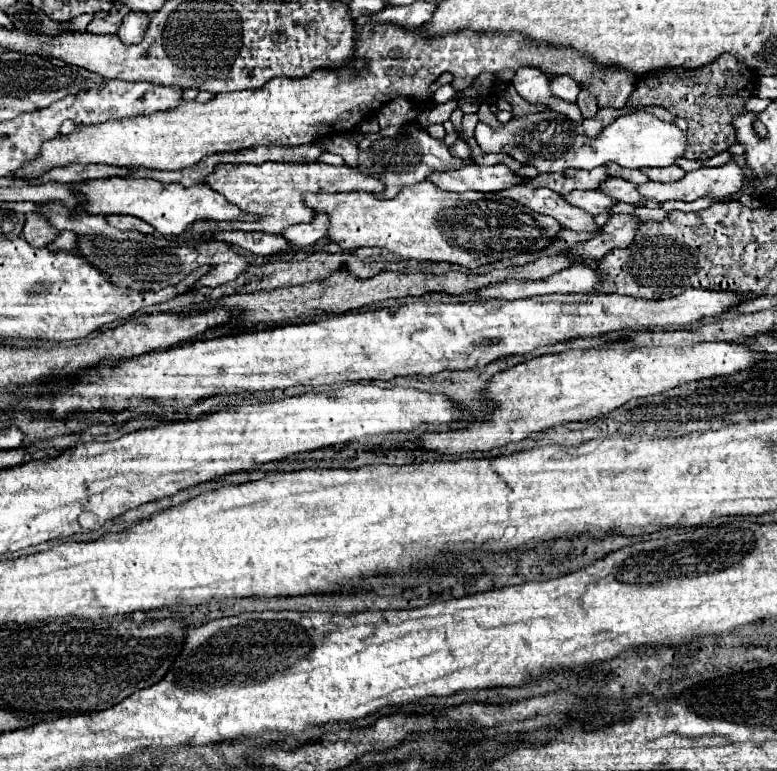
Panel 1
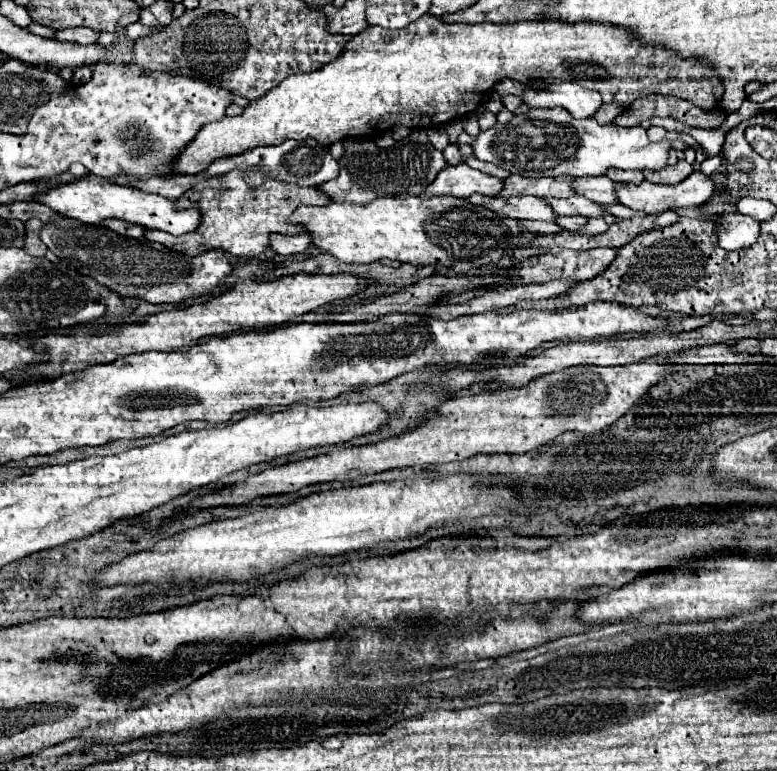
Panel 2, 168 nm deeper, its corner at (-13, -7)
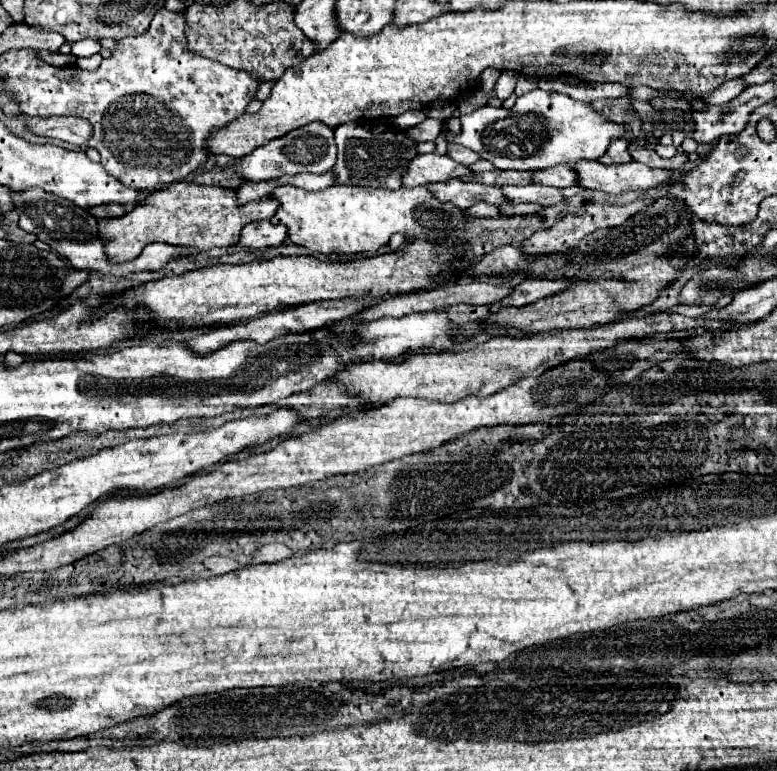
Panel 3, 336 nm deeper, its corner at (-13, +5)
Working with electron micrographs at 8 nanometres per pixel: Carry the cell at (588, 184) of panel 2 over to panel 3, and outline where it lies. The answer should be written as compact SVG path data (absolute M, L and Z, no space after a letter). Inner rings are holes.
M554 165L534 173L534 183L544 183L552 187L572 187L578 185L578 173L570 165Z

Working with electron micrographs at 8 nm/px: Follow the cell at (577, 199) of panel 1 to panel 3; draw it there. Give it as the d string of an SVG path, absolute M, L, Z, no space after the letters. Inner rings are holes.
M532 183L532 185L526 185L526 187L502 187L502 191L504 191L504 195L510 199L510 201L518 201L518 203L540 203L540 205L544 205L544 207L548 207L548 205L558 205L558 203L562 203L562 201L566 201L564 199L564 195L562 195L562 189L558 189L558 187L550 187L550 185L536 185L536 183Z

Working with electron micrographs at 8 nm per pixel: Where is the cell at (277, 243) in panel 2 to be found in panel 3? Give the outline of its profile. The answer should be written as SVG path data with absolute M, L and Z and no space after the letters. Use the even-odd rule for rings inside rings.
M254 221L242 229L242 247L276 247L282 245L288 237L284 225L274 225L270 221Z

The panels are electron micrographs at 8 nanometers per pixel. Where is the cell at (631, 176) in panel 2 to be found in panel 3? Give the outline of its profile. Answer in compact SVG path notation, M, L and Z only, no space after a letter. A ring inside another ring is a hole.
M622 139L612 141L610 147L608 147L608 151L598 161L606 163L606 165L612 165L612 163L630 163L632 155L628 153L628 143L622 141Z

